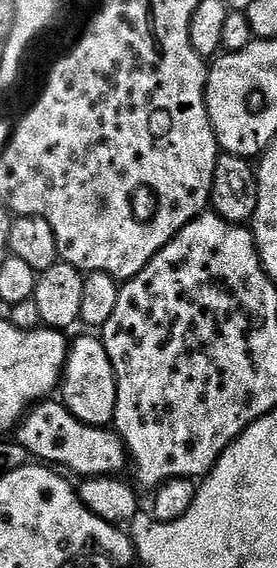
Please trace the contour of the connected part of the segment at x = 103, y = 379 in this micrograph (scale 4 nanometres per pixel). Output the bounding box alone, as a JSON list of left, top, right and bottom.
[60,335,116,427]

